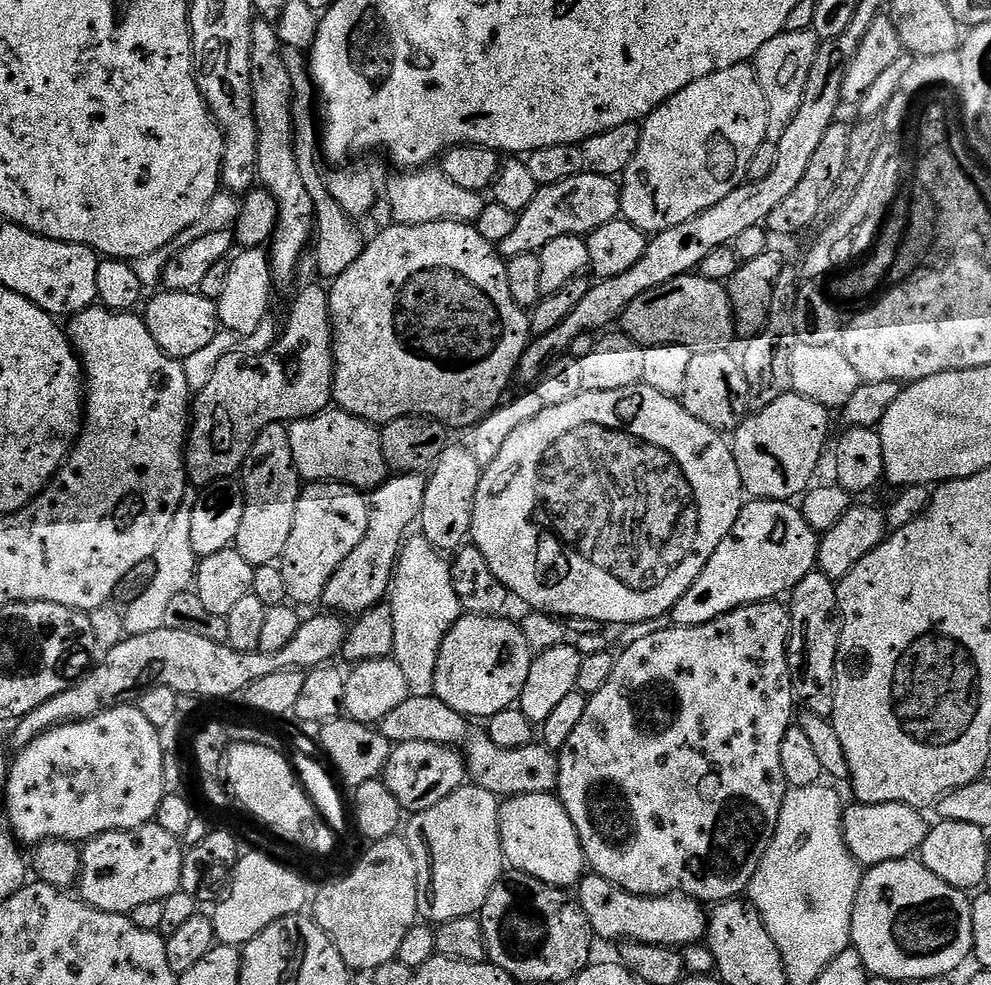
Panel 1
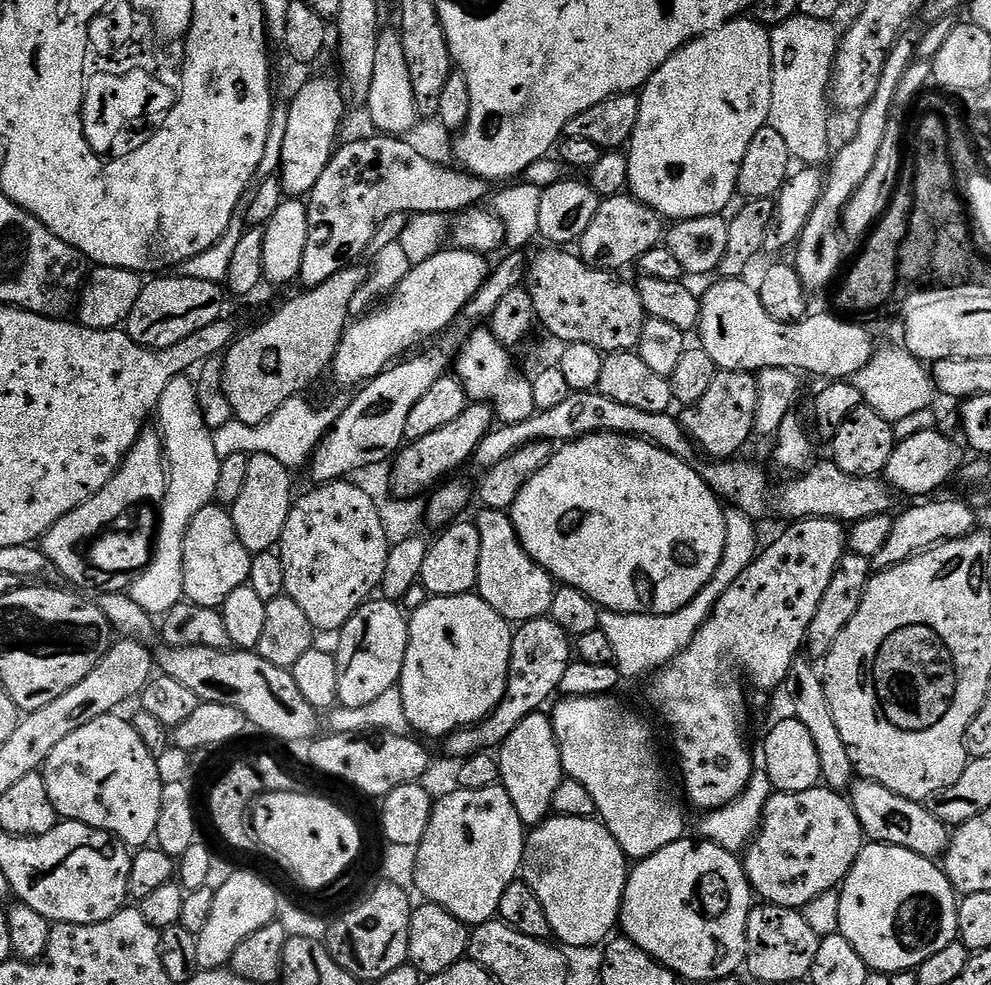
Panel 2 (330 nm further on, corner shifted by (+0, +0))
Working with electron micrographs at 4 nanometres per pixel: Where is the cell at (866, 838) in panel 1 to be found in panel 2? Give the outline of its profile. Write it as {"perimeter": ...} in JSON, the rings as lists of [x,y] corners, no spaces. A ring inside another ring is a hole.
{"perimeter":[[[827,786],[801,792],[773,791],[760,815],[760,826],[743,853],[744,873],[748,876],[753,893],[763,903],[803,910],[811,900],[817,900],[822,894],[843,885],[865,843],[866,837],[858,822],[858,814],[854,814],[851,799],[847,795],[834,792]]]}

